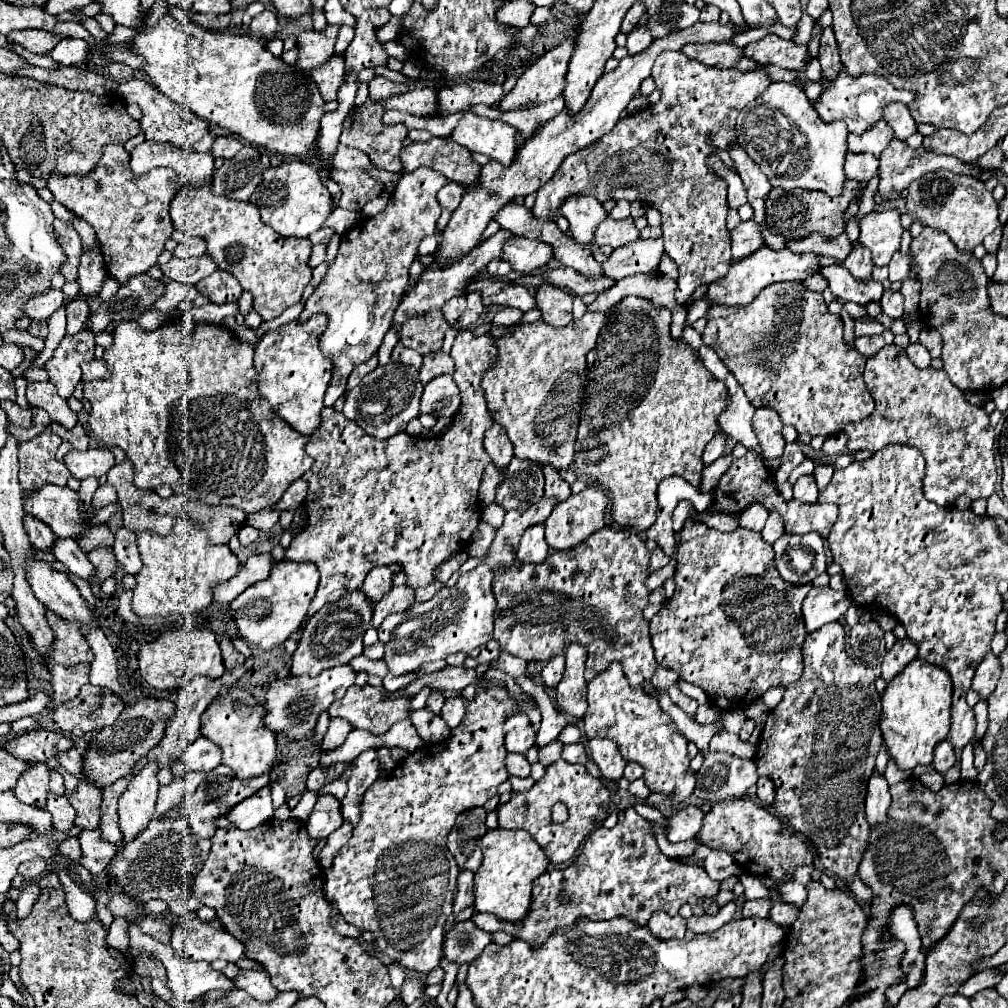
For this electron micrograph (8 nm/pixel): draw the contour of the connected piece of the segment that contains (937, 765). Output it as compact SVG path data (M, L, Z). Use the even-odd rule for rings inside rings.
M947 740L939 742L939 746L935 746L933 768L935 768L939 774L945 774L953 764L955 764L955 752L953 752L953 746L951 746Z

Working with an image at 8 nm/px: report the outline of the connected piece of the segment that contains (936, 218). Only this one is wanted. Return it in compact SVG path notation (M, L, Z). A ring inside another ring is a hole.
M949 170L925 174L923 178L911 182L911 186L907 188L905 202L909 214L915 220L925 226L947 232L957 250L973 250L985 240L985 236L989 236L999 226L997 202L983 186L983 182L975 176L961 176Z

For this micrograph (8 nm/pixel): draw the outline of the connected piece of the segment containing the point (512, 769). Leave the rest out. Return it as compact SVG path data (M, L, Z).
M507 754L507 768L511 776L519 776L519 778L531 776L531 764L521 754Z

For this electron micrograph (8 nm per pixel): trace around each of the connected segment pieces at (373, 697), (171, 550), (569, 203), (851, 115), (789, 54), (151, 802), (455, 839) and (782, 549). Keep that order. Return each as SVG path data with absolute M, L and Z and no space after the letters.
M351 686L343 700L329 708L331 718L347 718L355 728L369 730L373 734L385 734L395 722L409 716L407 698L385 700L383 688Z
M179 520L171 534L157 536L155 532L139 532L137 546L143 560L137 588L133 592L131 610L137 616L173 616L195 614L209 608L213 586L219 580L239 572L239 560L227 544L213 544L197 520Z
M583 194L567 196L561 204L561 214L569 220L571 236L579 244L589 244L593 240L595 226L607 216L597 198Z
M839 72L839 76L821 90L821 98L819 98L819 102L815 102L813 108L817 110L817 114L821 116L823 122L843 120L843 122L847 122L849 132L861 134L871 124L875 124L877 120L883 118L883 106L887 106L889 102L911 104L911 98L913 98L913 94L909 90L897 90L885 78L879 78L875 74L865 74L863 78L853 78L847 72Z
M767 34L765 38L751 42L743 48L745 58L757 62L757 64L775 64L779 68L787 70L805 70L805 56L807 48L797 46L791 40L783 40L777 34Z
M149 762L133 780L119 800L119 826L123 832L123 844L135 840L149 822L155 818L157 802L157 764Z
M471 808L471 810L465 810L463 814L459 814L451 834L449 834L449 840L447 840L447 846L451 850L451 854L455 856L457 864L461 870L471 870L471 872L477 872L479 866L481 866L481 838L483 834L489 830L485 826L485 808Z
M783 534L773 542L773 550L779 576L793 586L813 582L827 568L825 546L819 534Z

